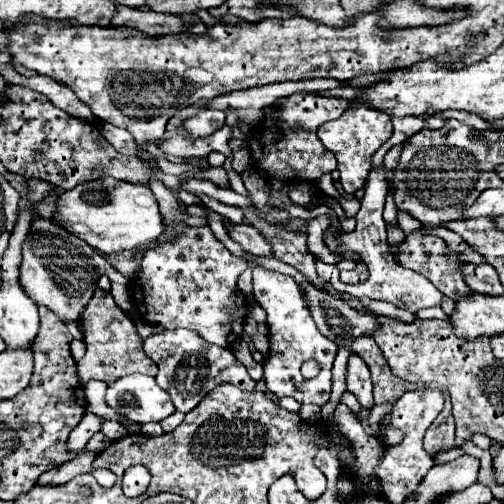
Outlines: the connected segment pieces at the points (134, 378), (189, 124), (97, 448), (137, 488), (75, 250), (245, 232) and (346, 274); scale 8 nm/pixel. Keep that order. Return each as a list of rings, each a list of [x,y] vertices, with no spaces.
[[[131,374],[109,384],[107,404],[137,424],[161,422],[175,412],[169,394],[145,374]]]
[[[201,110],[199,114],[187,118],[183,122],[183,128],[193,138],[199,138],[199,136],[211,136],[223,124],[225,124],[225,114],[221,110]]]
[[[99,432],[97,436],[93,436],[93,438],[87,442],[85,450],[93,452],[93,454],[99,454],[101,450],[105,450],[105,446],[109,446],[109,440],[105,438],[105,434],[103,434],[103,432]]]
[[[131,466],[123,476],[123,492],[129,498],[135,498],[147,490],[149,480],[151,480],[151,474],[149,470],[145,470],[145,466]]]
[[[37,220],[33,222],[33,230],[23,242],[23,264],[21,264],[21,288],[25,294],[37,304],[47,306],[61,318],[61,322],[77,322],[89,304],[89,298],[93,296],[93,290],[97,290],[97,282],[101,276],[107,276],[111,280],[111,288],[115,292],[115,302],[119,308],[123,308],[127,314],[133,308],[131,296],[129,296],[129,280],[119,274],[107,258],[103,258],[97,250],[93,250],[87,242],[81,238],[69,234],[65,228],[57,226],[51,220]]]
[[[237,224],[229,228],[229,236],[239,242],[249,254],[253,256],[273,256],[271,246],[265,242],[265,236],[259,230],[253,230],[253,226],[245,226],[245,224]]]
[[[361,260],[357,262],[355,270],[341,270],[341,282],[345,284],[363,284],[367,278],[369,278],[367,266]]]

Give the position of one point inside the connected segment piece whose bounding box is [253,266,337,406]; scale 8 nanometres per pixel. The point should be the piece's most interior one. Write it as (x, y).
(294, 337)

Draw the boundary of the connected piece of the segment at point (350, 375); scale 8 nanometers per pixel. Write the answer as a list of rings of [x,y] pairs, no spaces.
[[[349,356],[349,368],[347,368],[347,390],[357,396],[361,408],[373,408],[373,384],[369,370],[365,362],[359,356]]]

